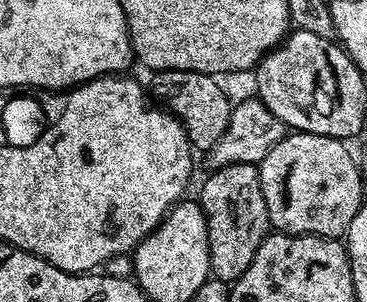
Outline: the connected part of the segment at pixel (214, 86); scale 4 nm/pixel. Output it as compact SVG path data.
M166 71L155 76L150 83L150 95L165 111L172 112L179 119L188 134L188 140L195 150L207 152L213 148L230 125L230 117L234 106L228 100L219 78L197 71Z

